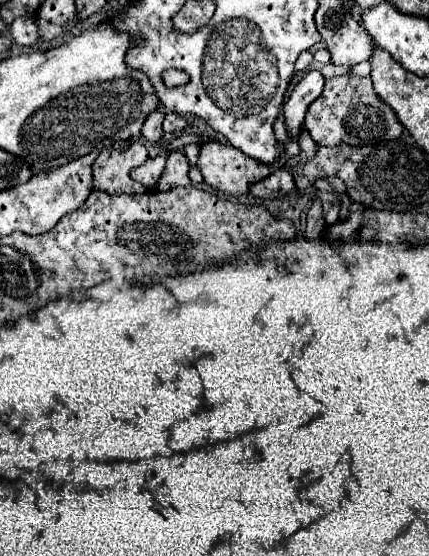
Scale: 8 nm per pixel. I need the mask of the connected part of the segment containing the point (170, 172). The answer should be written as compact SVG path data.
M180 149L172 151L168 155L166 167L162 171L162 179L158 179L158 183L156 183L156 189L158 191L168 191L172 187L186 187L186 185L190 185L188 169L190 169L190 165L188 165L186 155Z

